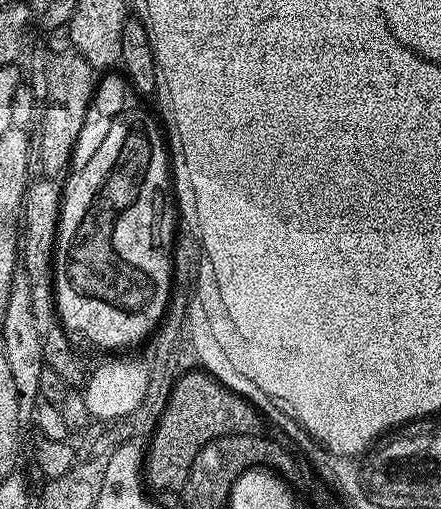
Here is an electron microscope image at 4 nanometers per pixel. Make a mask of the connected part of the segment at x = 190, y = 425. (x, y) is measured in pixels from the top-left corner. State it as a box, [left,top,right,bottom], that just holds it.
[146,370,266,468]

